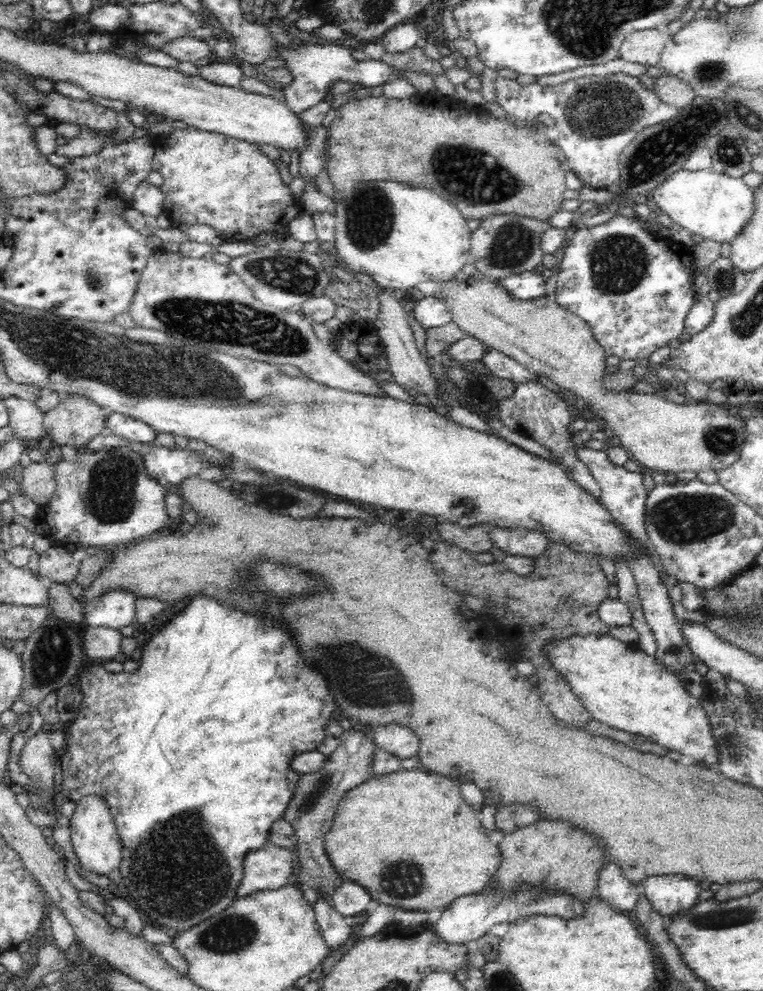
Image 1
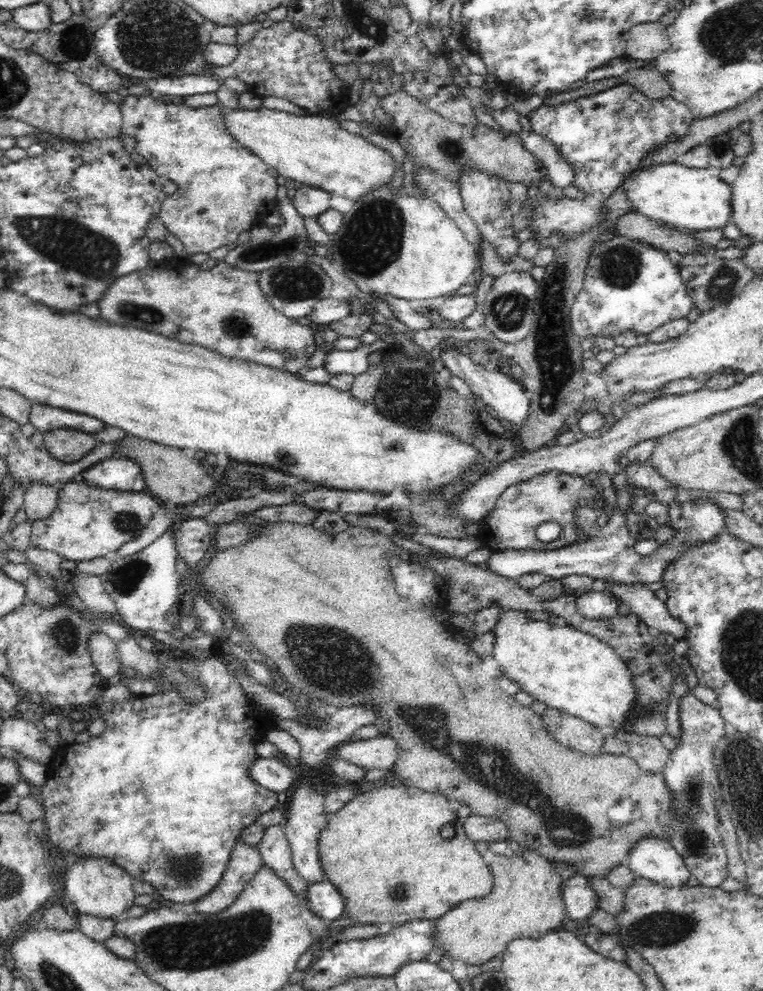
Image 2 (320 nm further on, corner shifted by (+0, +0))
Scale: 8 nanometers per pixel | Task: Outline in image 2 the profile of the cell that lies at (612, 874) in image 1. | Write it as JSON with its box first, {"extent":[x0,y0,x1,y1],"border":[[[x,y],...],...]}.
{"extent":[563,872,601,920],"border":[[[577,872],[575,876],[568,878],[563,890],[566,916],[570,920],[588,919],[590,914],[596,913],[600,908],[601,898],[591,878]]]}

